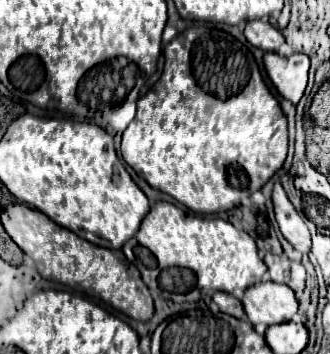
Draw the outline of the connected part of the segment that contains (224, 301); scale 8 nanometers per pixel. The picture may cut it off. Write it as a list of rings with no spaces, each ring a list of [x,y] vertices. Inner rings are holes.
[[[216,292],[212,296],[212,300],[218,304],[218,308],[238,320],[244,318],[244,308],[242,308],[242,302],[238,298],[234,298],[232,294],[226,294],[226,292]]]

